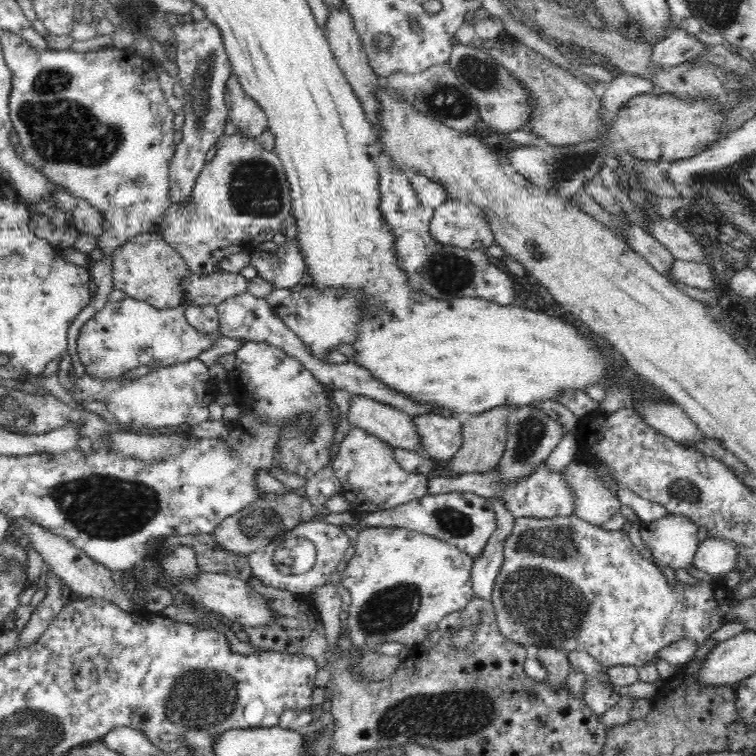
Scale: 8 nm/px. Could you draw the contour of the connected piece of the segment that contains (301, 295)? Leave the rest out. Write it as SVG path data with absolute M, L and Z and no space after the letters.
M306 285L301 291L293 292L289 288L276 288L274 287L265 298L269 302L270 308L274 311L276 316L279 316L287 325L290 330L293 330L300 339L304 341L304 345L308 347L320 359L320 361L325 361L326 355L334 350L334 346L338 346L338 344L352 344L357 337L357 320L360 320L361 317L361 304L359 304L359 290L349 290L344 288L328 288L328 290L322 290L322 292L317 292L313 285Z

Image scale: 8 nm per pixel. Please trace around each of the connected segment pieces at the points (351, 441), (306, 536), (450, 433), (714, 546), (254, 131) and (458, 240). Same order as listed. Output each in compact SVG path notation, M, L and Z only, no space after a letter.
M353 427L342 440L336 460L334 475L340 480L342 494L349 502L350 511L376 512L390 510L411 500L422 498L428 493L429 480L424 474L403 470L394 459L392 446L368 434L366 430Z
M316 516L310 522L296 526L290 534L284 534L281 539L250 554L251 576L259 578L264 586L307 595L316 586L325 584L326 578L336 572L336 566L349 546L349 538L341 526L324 522Z
M430 413L414 418L425 453L438 461L456 457L463 444L463 419Z
M708 537L700 543L693 565L706 574L720 578L732 572L738 560L738 548L734 542Z
M232 73L224 91L229 127L248 138L256 139L268 129L266 113L246 94L238 77Z
M450 199L435 209L429 231L432 238L444 246L480 250L495 244L493 230L480 207Z

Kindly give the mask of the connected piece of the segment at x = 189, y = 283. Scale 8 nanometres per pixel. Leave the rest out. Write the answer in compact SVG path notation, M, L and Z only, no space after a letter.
M190 271L179 282L183 290L183 305L213 304L218 306L224 300L247 292L248 280L240 273L217 272L200 274Z

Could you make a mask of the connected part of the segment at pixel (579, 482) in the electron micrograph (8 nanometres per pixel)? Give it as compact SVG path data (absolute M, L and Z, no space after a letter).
M578 456L562 472L568 485L574 489L574 512L572 514L594 526L608 522L622 505L618 495L605 487L594 466L582 463Z

